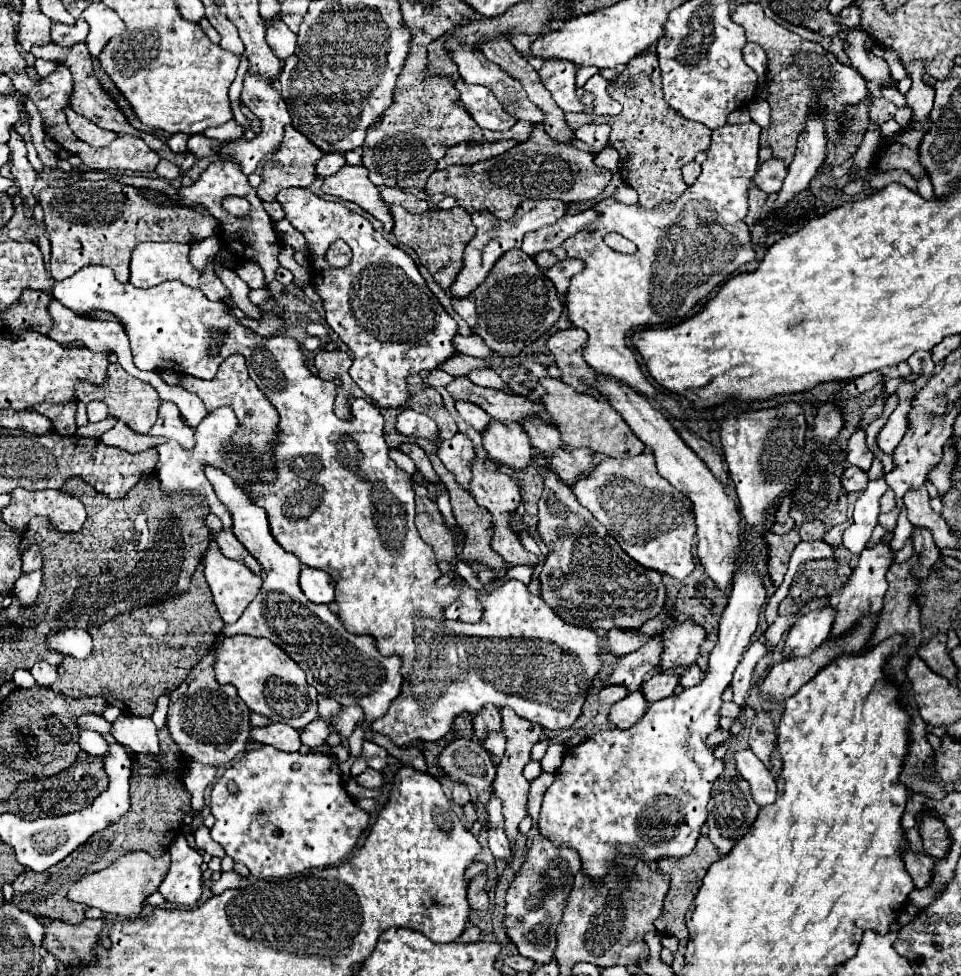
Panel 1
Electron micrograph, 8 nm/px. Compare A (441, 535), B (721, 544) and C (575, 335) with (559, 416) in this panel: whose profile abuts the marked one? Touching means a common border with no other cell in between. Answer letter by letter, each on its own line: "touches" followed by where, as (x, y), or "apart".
A: apart
B: touches (626, 423)
C: touches (572, 387)

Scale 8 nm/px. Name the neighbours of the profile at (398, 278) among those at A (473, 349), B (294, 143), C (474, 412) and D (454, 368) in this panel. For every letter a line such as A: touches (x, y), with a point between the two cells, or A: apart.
A: touches (452, 343)
B: touches (288, 187)
C: apart
D: touches (446, 359)

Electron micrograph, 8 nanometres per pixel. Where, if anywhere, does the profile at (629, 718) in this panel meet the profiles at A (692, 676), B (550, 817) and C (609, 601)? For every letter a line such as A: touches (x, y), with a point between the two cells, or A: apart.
A: apart
B: touches (634, 723)
C: apart

